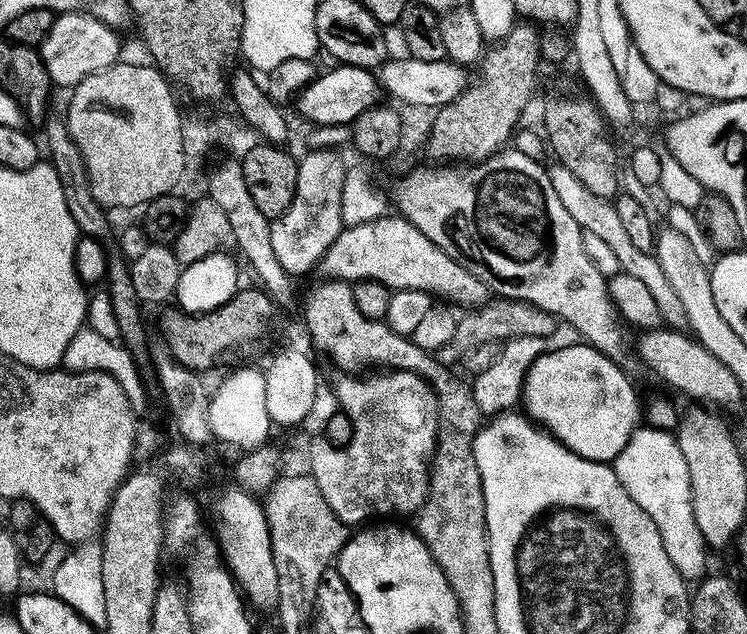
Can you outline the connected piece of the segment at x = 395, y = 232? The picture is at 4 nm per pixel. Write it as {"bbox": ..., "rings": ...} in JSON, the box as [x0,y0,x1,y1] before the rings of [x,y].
{"bbox":[316,214,490,310],"rings":[[[385,214],[376,220],[371,220],[370,223],[346,226],[320,259],[316,270],[317,273],[322,274],[323,279],[327,280],[344,280],[351,284],[359,280],[374,280],[382,282],[392,291],[421,289],[439,297],[441,301],[447,302],[449,305],[461,304],[461,309],[464,310],[487,304],[490,299],[487,286],[478,278],[474,278],[474,274],[470,274],[470,270],[466,270],[461,264],[454,262],[454,258],[450,258],[440,247],[435,246],[434,242],[426,238],[410,221],[394,214]]]}

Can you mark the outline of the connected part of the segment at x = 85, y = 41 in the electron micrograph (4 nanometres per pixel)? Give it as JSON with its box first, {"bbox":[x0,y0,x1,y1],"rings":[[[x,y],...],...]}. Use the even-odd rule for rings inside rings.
{"bbox":[38,12,121,90],"rings":[[[88,12],[62,13],[53,19],[50,34],[46,34],[38,51],[53,85],[60,87],[61,84],[65,90],[71,90],[90,78],[90,74],[98,74],[121,59],[120,36],[117,29],[103,24]]]}

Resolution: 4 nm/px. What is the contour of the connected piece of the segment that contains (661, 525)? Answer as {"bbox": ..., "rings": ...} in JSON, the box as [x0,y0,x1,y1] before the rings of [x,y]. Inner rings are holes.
{"bbox":[614,427,710,581],"rings":[[[637,427],[623,450],[616,455],[614,467],[626,494],[630,494],[630,498],[650,514],[654,526],[658,526],[666,554],[670,554],[670,562],[674,562],[678,574],[685,581],[699,581],[709,571],[710,549],[694,520],[690,474],[675,435],[663,428]]]}

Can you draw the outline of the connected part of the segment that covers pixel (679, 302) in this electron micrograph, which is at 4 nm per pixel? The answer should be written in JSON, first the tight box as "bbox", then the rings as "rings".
{"bbox":[548,163,689,330],"rings":[[[553,163],[548,168],[548,177],[551,180],[551,186],[557,191],[558,199],[562,202],[562,206],[569,211],[570,216],[578,222],[580,228],[584,232],[597,235],[602,242],[608,243],[610,250],[617,255],[620,270],[630,274],[633,278],[638,278],[650,289],[654,302],[658,302],[661,321],[677,330],[687,329],[689,309],[684,308],[684,300],[680,297],[679,290],[676,289],[679,287],[670,278],[666,278],[665,271],[662,270],[662,266],[659,265],[652,252],[643,252],[636,249],[631,238],[628,237],[622,221],[619,220],[615,203],[591,193],[582,182],[576,179],[570,170],[566,170],[561,164]]]}

